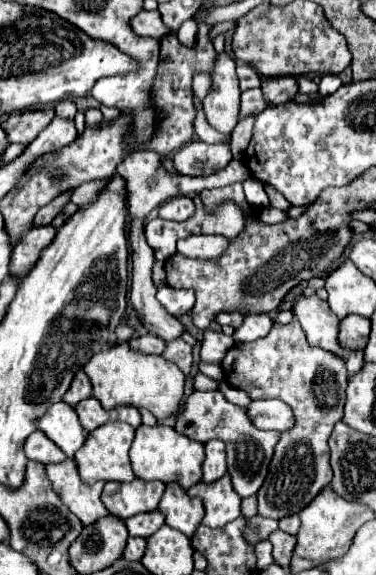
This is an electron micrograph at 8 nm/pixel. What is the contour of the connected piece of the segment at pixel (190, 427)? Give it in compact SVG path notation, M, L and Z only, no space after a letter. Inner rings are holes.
M219 390L213 392L191 392L183 404L183 410L175 416L175 430L179 434L189 436L197 442L207 442L219 438L227 446L227 470L233 480L233 490L241 496L255 496L261 488L267 472L269 462L273 458L273 450L277 444L279 432L273 430L259 430L253 426L251 418L247 416L247 408L231 404Z

